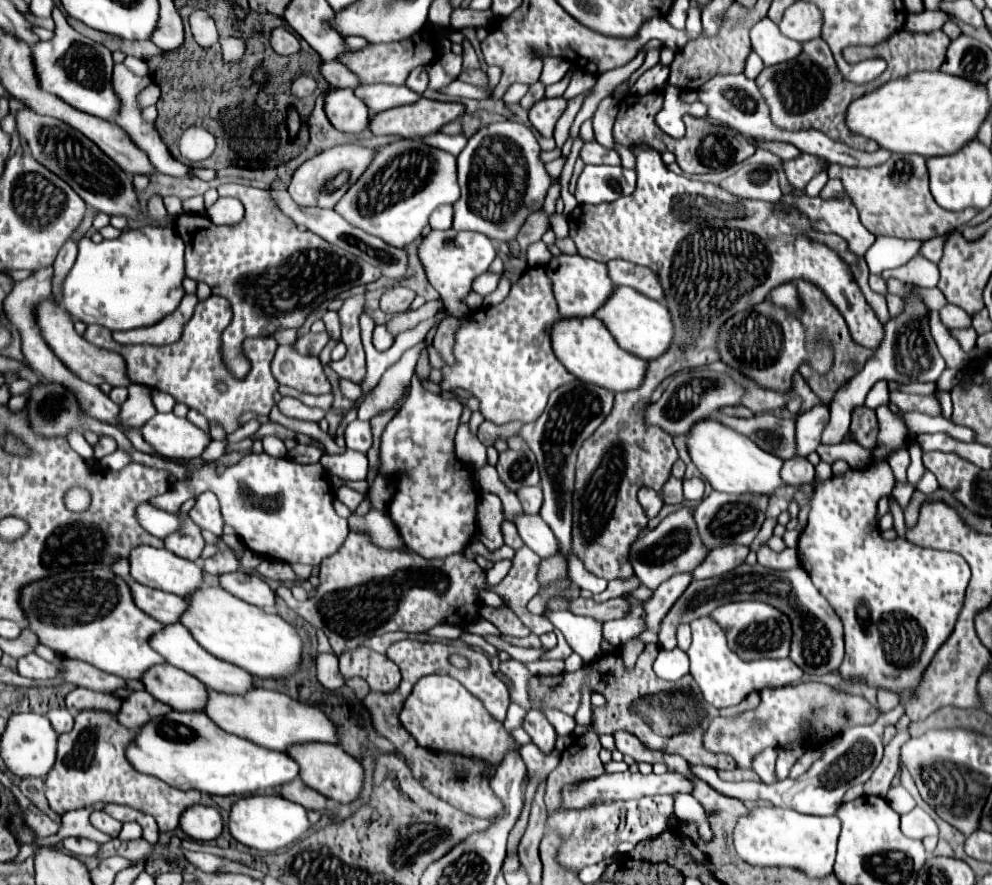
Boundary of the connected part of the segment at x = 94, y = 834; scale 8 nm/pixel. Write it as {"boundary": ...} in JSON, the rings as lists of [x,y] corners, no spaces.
{"boundary":[[[77,809],[77,811],[65,813],[59,833],[53,835],[53,837],[47,837],[43,841],[45,843],[49,841],[47,845],[55,845],[55,843],[61,843],[65,837],[87,837],[87,839],[93,839],[99,844],[107,843],[107,841],[113,839],[111,835],[105,835],[105,833],[93,829],[93,825],[87,819],[87,809]]]}

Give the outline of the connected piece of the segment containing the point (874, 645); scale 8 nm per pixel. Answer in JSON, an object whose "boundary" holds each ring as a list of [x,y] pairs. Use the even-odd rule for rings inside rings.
{"boundary":[[[875,461],[865,469],[849,469],[847,473],[833,475],[825,481],[815,479],[811,483],[811,495],[797,491],[793,497],[799,507],[809,505],[809,523],[801,533],[797,547],[799,561],[809,573],[813,585],[831,603],[845,625],[845,661],[838,672],[847,683],[863,681],[867,687],[895,691],[901,697],[901,703],[887,715],[891,717],[891,723],[901,719],[905,713],[903,701],[909,699],[919,687],[925,667],[929,667],[937,649],[952,633],[971,577],[969,565],[957,553],[923,549],[907,539],[881,539],[875,521],[877,502],[891,494],[895,481],[888,462]]]}

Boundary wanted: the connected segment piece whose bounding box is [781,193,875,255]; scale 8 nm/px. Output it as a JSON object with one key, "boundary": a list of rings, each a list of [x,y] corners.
{"boundary":[[[783,195],[781,203],[789,207],[797,207],[801,213],[805,213],[813,227],[821,233],[837,233],[847,239],[849,251],[863,255],[875,241],[875,237],[863,227],[857,215],[857,207],[849,203],[849,195],[821,199],[821,197],[789,197]]]}

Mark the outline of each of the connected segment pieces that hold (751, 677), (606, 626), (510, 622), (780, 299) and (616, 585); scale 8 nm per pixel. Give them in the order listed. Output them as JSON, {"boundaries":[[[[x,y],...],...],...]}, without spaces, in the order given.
{"boundaries":[[[[711,615],[693,619],[691,633],[693,633],[693,643],[687,649],[687,657],[691,663],[689,675],[693,675],[703,699],[709,705],[719,707],[719,709],[739,705],[751,691],[761,691],[765,687],[777,687],[777,659],[741,661],[741,657],[729,651],[725,631],[721,631],[719,623],[711,619]]],[[[629,597],[631,607],[625,613],[623,619],[615,619],[606,621],[603,624],[603,637],[607,639],[611,645],[619,647],[621,643],[625,643],[627,639],[639,637],[647,627],[645,627],[645,609],[643,609],[643,601],[635,603],[637,599]]],[[[481,605],[479,607],[479,615],[485,617],[487,621],[491,621],[501,635],[513,635],[513,637],[527,637],[531,631],[521,623],[521,619],[517,619],[517,615],[513,615],[513,611],[507,605],[501,607],[489,607],[489,605]]],[[[785,283],[785,285],[777,287],[769,297],[771,297],[773,303],[783,305],[789,311],[793,311],[795,315],[799,315],[799,311],[801,311],[801,307],[799,307],[799,295],[797,295],[797,289],[795,289],[793,283]]],[[[631,577],[631,579],[627,579],[627,581],[615,579],[615,581],[609,581],[607,591],[603,591],[601,595],[593,595],[593,599],[595,599],[597,603],[603,603],[603,601],[607,601],[607,599],[611,599],[611,597],[621,597],[625,591],[633,591],[633,589],[637,589],[639,585],[641,585],[641,583],[639,583],[637,577]]]]}

